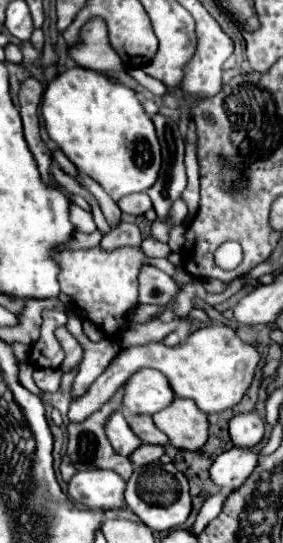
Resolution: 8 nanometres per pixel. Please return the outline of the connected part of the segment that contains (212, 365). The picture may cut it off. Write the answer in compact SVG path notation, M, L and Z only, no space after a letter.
M219 322L195 330L183 344L173 346L173 348L165 346L161 342L125 348L107 366L107 370L89 386L89 390L71 402L69 422L87 420L107 400L111 400L111 396L121 388L121 384L139 368L159 370L167 378L175 396L193 400L197 404L197 408L203 410L205 414L219 414L219 412L235 406L243 398L245 390L249 388L249 384L253 380L257 362L259 362L259 352L255 352L255 348L245 344L231 326L225 326Z

